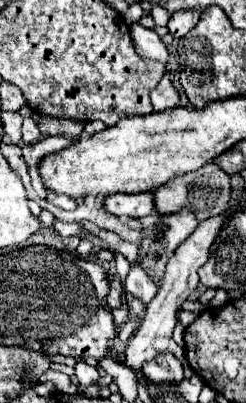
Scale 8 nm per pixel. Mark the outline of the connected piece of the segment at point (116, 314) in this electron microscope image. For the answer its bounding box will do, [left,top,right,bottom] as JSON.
[112,291,128,327]

